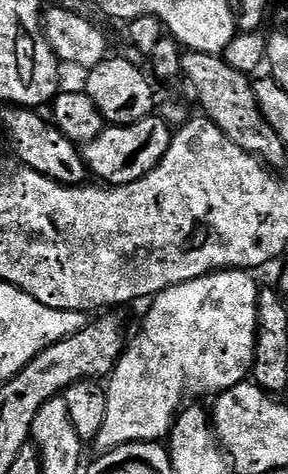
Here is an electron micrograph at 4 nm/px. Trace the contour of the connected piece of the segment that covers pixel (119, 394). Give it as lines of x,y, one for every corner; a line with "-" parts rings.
216,270
207,276
169,286
169,290
153,297
146,305
147,317
143,320
143,329
132,340
130,337
106,381
105,422
101,426
101,434
97,434
93,441
96,453
108,452
110,448
122,444
162,441
184,407
183,388
191,388
195,396
203,396
206,392
218,394
244,383
252,375
261,288
259,284
255,285
251,276
254,275
247,270

